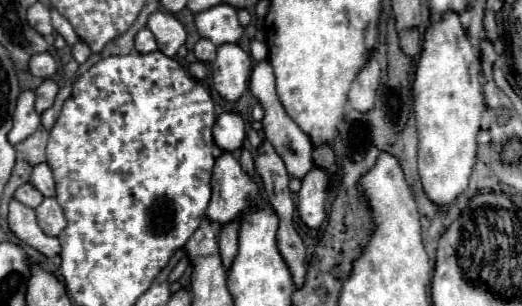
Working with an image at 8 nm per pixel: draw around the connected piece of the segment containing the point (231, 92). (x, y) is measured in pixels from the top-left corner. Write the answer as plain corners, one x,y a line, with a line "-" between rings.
237,43
219,45
217,59
211,63
213,87
219,91
221,97
237,101
249,85
251,69
251,57

